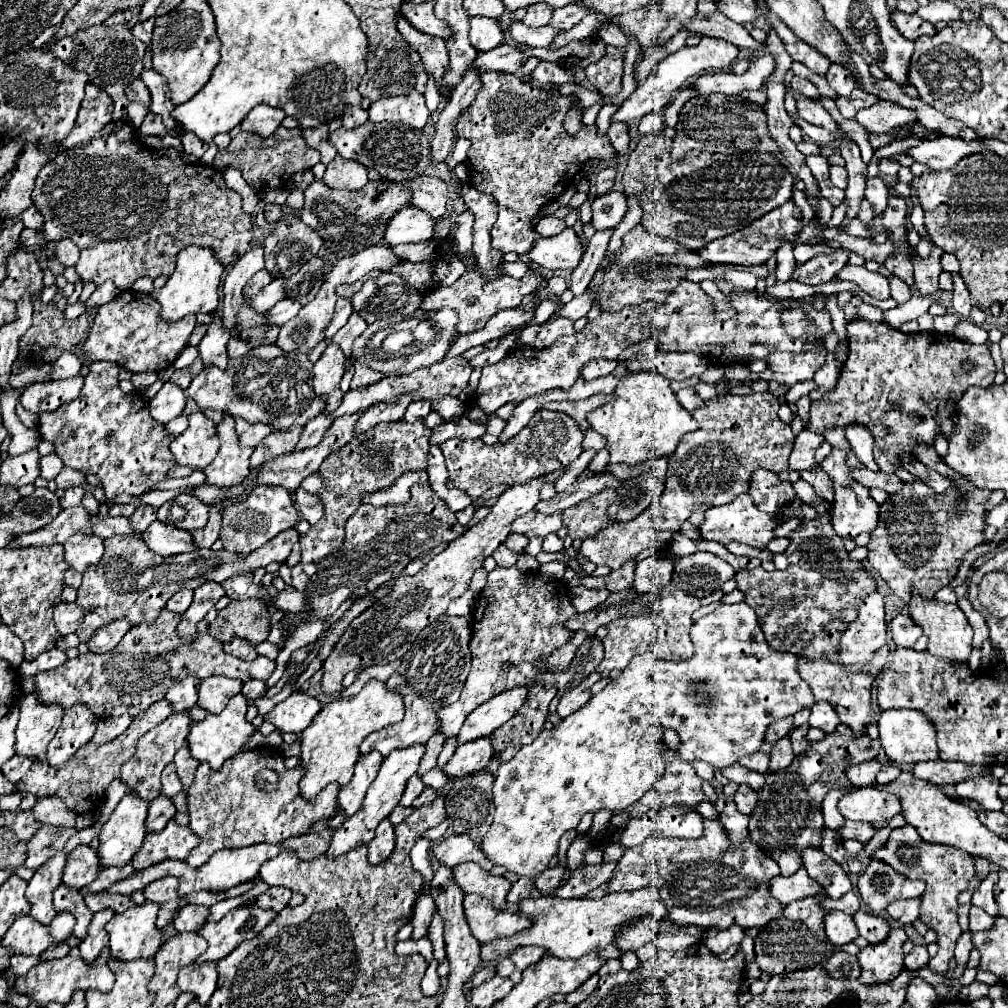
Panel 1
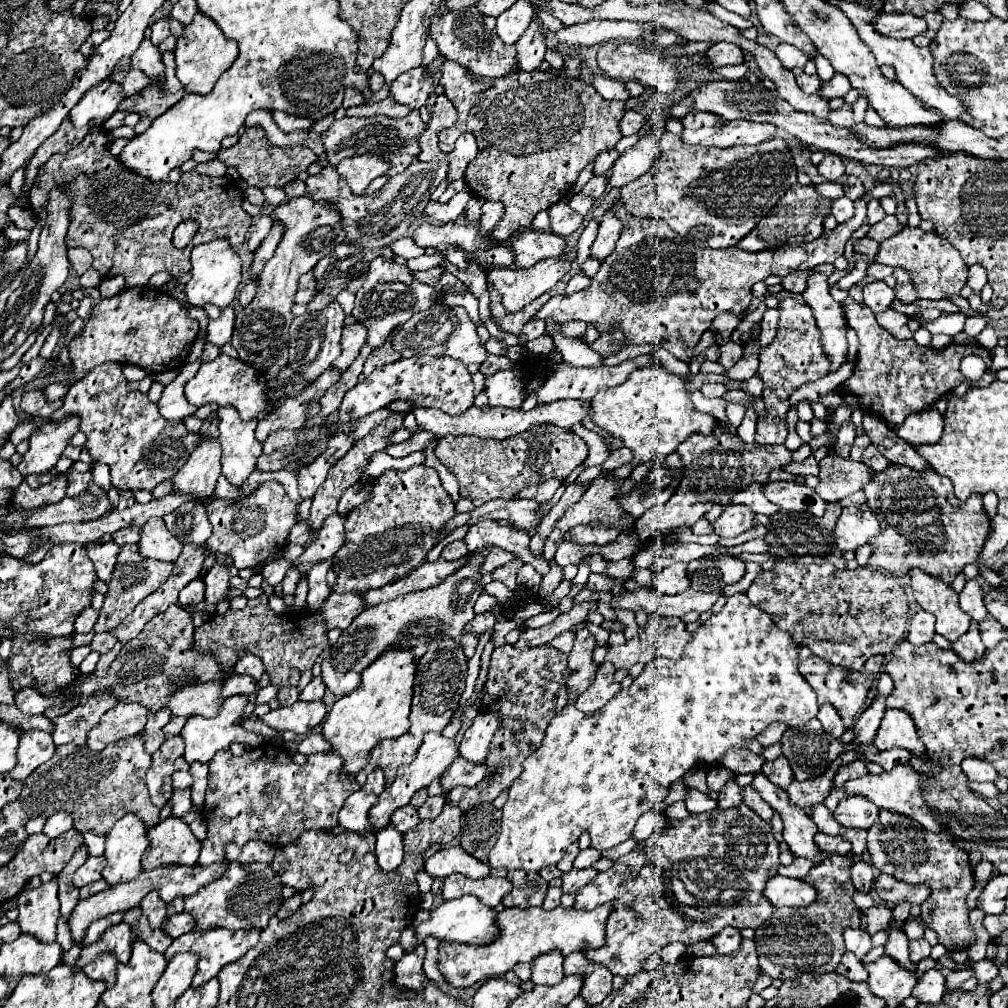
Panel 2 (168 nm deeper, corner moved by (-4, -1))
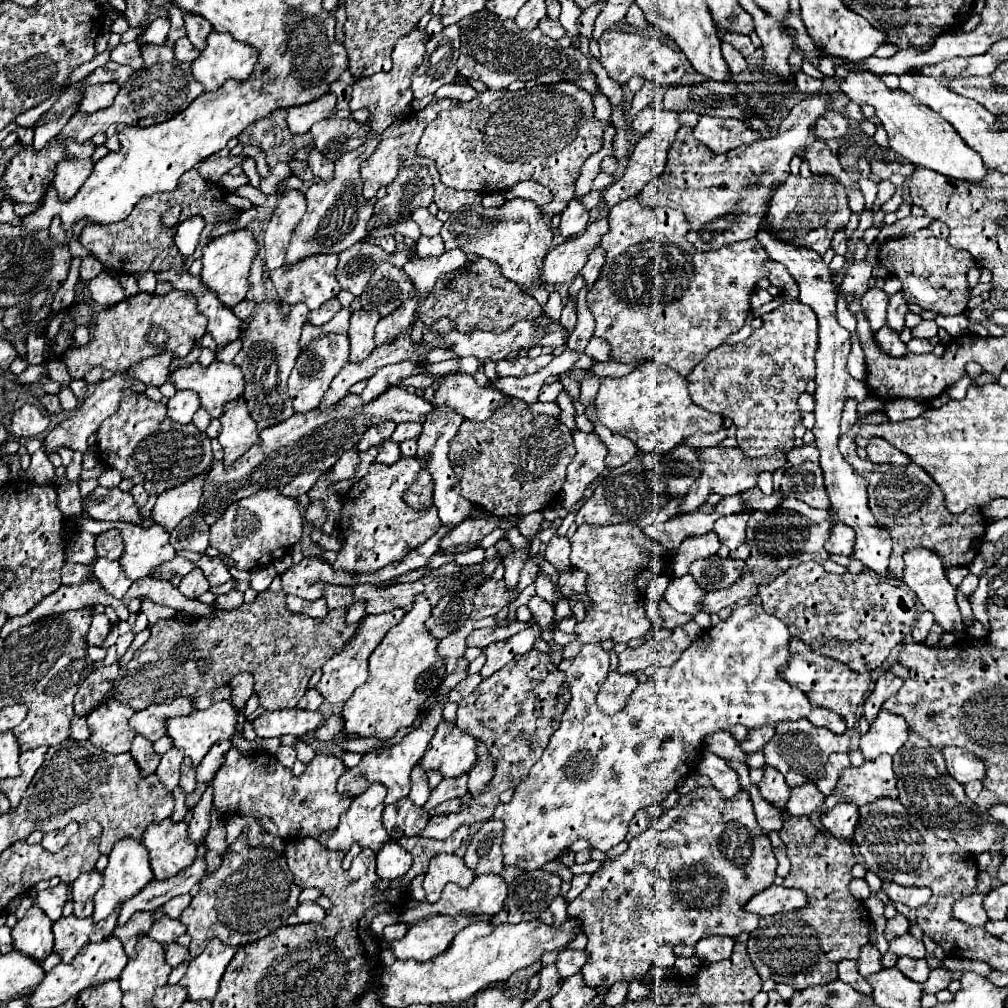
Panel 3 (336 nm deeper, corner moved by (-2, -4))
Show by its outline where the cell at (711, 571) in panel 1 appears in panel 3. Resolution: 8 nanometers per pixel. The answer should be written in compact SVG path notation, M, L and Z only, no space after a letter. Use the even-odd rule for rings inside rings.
M711 556L711 558L695 560L689 568L689 574L703 590L711 592L711 590L729 588L743 574L743 566L745 566L743 560Z

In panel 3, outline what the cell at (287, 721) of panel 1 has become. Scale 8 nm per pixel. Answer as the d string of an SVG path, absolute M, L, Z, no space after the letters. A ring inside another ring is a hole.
M277 710L277 712L263 712L255 722L253 728L259 738L279 738L285 734L291 736L305 736L317 726L321 726L323 716L321 712L307 712L307 710Z

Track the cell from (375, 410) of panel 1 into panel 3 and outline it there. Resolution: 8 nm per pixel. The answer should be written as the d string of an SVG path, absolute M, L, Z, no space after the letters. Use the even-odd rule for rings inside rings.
M301 474L301 476L293 478L293 482L289 482L289 484L281 490L281 494L283 494L283 496L289 496L289 498L297 498L297 496L305 494L305 492L317 482L319 476L323 476L323 474Z

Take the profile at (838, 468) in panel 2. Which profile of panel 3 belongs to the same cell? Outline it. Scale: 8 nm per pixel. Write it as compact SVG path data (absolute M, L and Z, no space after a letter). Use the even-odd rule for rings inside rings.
M803 462L799 466L789 466L781 478L779 488L787 498L791 496L803 498L811 508L819 508L819 510L829 508L819 464Z

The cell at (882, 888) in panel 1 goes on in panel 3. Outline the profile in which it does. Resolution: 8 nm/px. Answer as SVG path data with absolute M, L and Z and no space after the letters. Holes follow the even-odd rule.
M883 882L883 890L893 902L901 902L901 904L905 904L909 908L919 908L919 906L927 904L927 900L931 898L931 890L929 888L899 886L895 882Z

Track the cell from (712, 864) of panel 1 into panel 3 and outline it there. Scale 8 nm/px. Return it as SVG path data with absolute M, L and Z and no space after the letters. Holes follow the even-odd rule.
M697 786L693 792L681 796L673 808L661 812L647 830L629 842L629 848L621 856L605 862L591 876L581 896L569 902L569 916L583 916L581 930L589 938L589 962L581 970L585 986L611 988L623 978L641 980L651 968L651 952L665 944L695 946L709 934L735 938L741 932L753 932L759 918L741 910L741 904L773 884L775 868L777 860L771 842L755 820L749 794L741 790L733 798L725 798L713 786Z

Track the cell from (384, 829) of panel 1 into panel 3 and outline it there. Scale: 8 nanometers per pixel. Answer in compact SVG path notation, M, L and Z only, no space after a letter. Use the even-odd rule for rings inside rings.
M389 842L389 846L381 848L381 852L377 852L379 878L387 878L387 880L401 878L407 874L411 864L413 864L411 854L407 850L403 850L397 842Z

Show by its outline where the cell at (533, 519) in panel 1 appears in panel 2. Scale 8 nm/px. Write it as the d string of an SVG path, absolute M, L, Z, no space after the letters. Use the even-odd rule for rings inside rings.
M595 479L587 493L571 505L565 515L555 523L549 539L551 541L561 541L563 535L575 527L575 525L585 525L589 521L605 521L605 523L615 523L619 517L625 513L619 511L617 507L617 497L627 495L631 491L631 479L625 481L613 481L613 479Z

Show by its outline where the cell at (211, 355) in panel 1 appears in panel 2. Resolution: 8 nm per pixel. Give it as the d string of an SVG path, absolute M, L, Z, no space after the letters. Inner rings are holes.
M225 309L223 319L209 319L207 339L217 347L223 347L225 343L229 343L233 333L233 319L235 319L233 309Z

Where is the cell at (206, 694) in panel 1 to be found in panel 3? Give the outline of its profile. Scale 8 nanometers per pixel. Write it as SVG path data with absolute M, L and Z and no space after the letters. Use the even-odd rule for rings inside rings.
M175 698L173 702L149 706L141 712L135 712L129 720L129 726L135 734L145 736L147 740L155 742L165 734L165 722L173 716L187 716L193 712L191 698Z

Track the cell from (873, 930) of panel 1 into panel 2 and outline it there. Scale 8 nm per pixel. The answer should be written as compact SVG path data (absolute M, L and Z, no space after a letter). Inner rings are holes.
M889 925L885 929L887 933L887 943L885 943L885 955L891 955L895 961L899 961L903 967L907 967L909 971L915 971L917 965L913 965L909 961L909 955L907 955L907 937L905 937L905 931L897 925Z

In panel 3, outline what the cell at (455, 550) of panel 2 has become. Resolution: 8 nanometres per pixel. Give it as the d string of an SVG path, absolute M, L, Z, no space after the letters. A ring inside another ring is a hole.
M487 516L487 518L467 518L465 522L461 522L461 526L453 528L451 532L447 532L439 546L443 550L449 550L453 546L459 544L477 544L483 536L487 536L491 530L495 530L499 524L499 518Z

